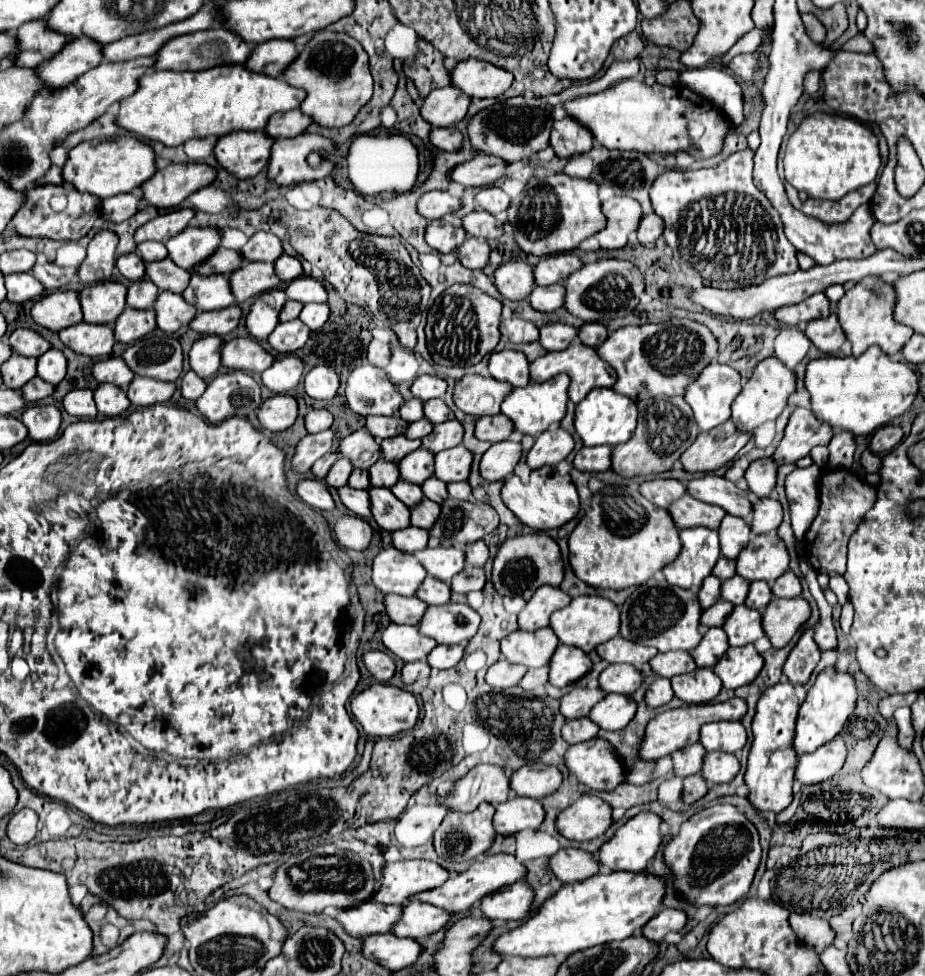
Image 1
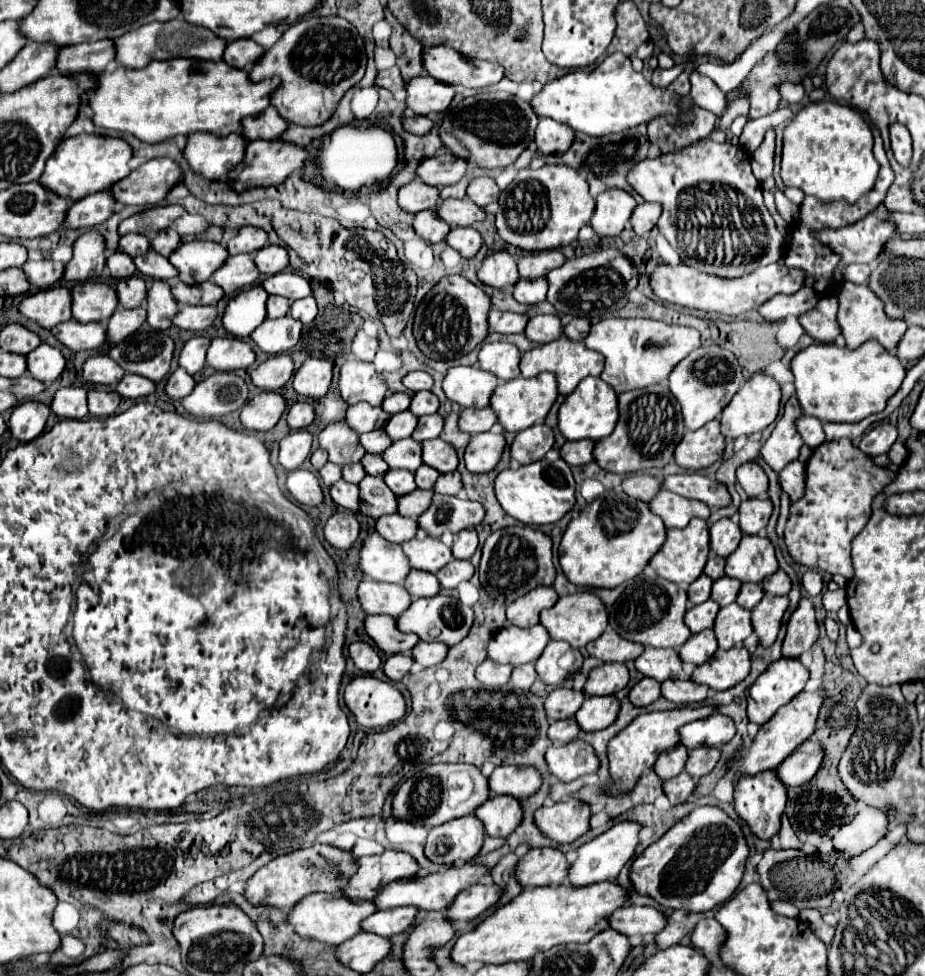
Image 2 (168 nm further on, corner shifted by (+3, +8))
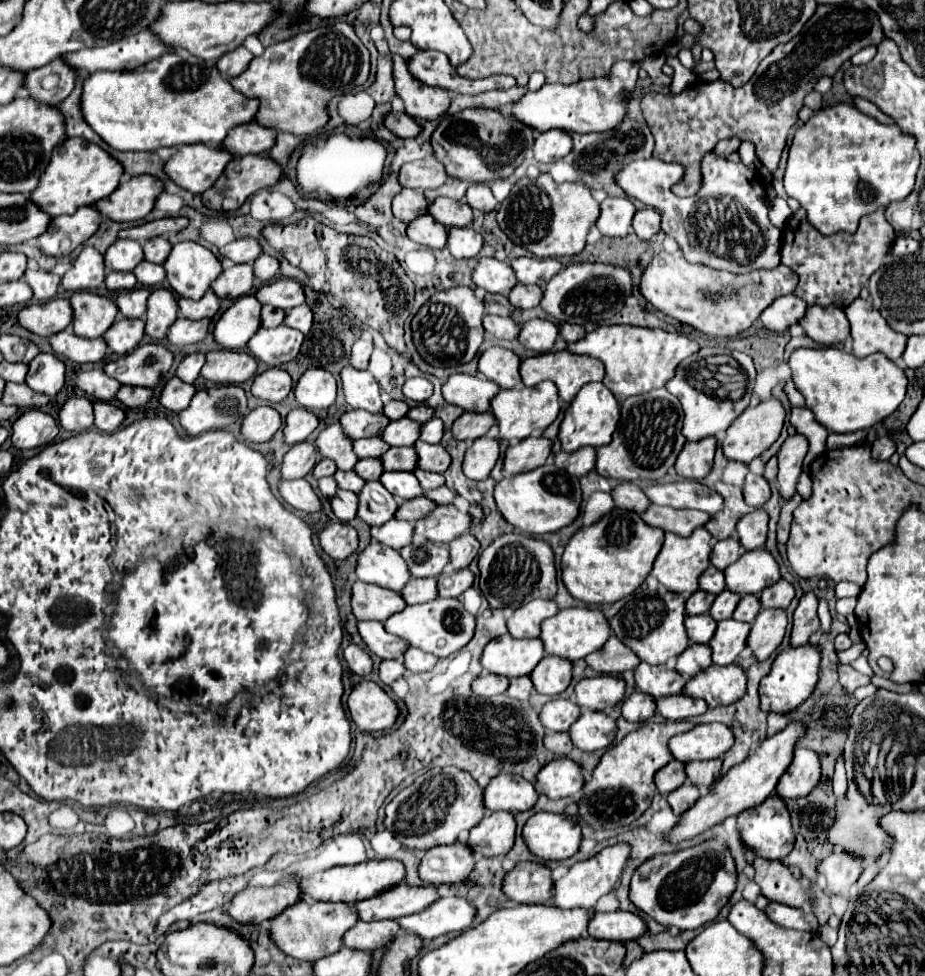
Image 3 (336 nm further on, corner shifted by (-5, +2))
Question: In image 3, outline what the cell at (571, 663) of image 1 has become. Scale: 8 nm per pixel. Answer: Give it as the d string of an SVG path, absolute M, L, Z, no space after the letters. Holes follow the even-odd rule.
M544 656L540 664L530 674L534 688L540 694L558 696L570 686L572 680L572 662L560 656Z

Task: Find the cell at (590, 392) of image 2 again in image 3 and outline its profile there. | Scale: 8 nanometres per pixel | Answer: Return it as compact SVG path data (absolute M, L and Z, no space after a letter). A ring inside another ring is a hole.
M590 382L576 394L576 398L566 408L558 438L562 442L562 448L568 452L574 452L582 446L598 448L598 446L604 446L612 440L612 432L616 430L618 420L620 420L618 400L612 396L612 392L602 382Z

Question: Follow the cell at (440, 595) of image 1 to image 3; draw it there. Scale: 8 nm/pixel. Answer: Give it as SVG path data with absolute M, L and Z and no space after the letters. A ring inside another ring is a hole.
M410 578L410 582L402 588L400 594L406 604L422 604L434 600L438 596L436 578Z

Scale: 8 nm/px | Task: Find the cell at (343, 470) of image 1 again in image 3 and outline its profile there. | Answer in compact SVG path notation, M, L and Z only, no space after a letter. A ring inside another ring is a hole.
M326 476L326 478L320 478L318 480L318 488L320 488L320 492L326 496L326 498L332 498L336 492L338 492L338 484L336 484L336 480L330 476Z

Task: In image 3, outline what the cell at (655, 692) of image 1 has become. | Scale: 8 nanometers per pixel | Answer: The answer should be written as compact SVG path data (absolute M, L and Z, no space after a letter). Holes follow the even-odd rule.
M636 690L628 700L622 704L622 716L630 722L646 722L656 714L656 700L646 692Z

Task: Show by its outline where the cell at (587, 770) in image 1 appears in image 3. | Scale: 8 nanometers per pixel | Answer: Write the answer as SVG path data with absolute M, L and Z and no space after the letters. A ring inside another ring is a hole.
M560 756L538 772L536 790L550 798L566 798L584 786L584 770L568 756Z

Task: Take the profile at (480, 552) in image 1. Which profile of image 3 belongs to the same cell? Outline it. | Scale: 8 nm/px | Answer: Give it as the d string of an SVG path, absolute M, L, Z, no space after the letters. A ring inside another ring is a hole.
M462 534L450 542L450 564L460 570L468 568L468 564L480 552L480 542L472 534Z

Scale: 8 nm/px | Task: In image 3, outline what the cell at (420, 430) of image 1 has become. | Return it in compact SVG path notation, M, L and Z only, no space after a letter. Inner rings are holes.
M408 416L390 422L382 432L382 440L388 442L390 446L414 446L418 436L420 436L420 424L416 424Z

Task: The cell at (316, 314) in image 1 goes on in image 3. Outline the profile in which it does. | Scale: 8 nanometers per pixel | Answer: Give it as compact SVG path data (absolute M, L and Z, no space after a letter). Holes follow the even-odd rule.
M302 304L302 306L292 308L292 310L286 314L284 324L288 324L290 328L300 330L302 334L308 334L310 328L312 328L312 320L314 320L314 314L312 314L310 306L308 306L308 304Z

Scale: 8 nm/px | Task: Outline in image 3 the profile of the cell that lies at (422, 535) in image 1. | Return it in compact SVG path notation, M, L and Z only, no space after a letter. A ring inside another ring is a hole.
M388 520L382 526L374 526L372 528L372 538L376 538L378 542L400 550L404 546L408 546L412 542L412 534L414 534L414 524L412 522L404 522L404 520Z

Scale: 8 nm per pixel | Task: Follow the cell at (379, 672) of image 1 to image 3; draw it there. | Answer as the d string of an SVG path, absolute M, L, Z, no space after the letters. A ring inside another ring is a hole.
M350 644L350 646L344 650L344 658L346 658L346 662L348 662L348 666L350 666L350 670L352 670L354 674L358 674L358 676L368 676L368 674L372 672L374 662L372 662L370 654L364 652L360 646Z

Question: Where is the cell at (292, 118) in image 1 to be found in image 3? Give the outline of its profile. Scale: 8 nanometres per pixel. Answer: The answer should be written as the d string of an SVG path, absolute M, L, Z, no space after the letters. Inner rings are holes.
M256 120L248 124L236 126L222 146L232 152L234 156L246 156L246 154L260 154L266 156L270 148L276 144L276 130L274 128L264 128L262 124L256 124Z

